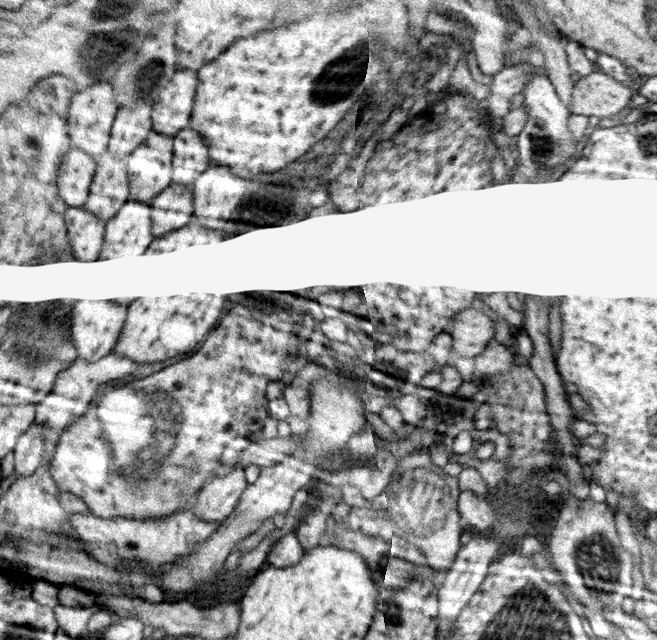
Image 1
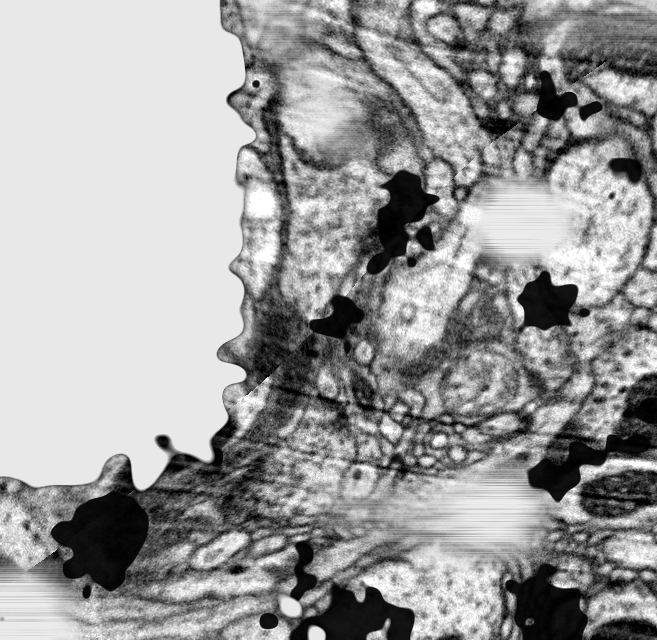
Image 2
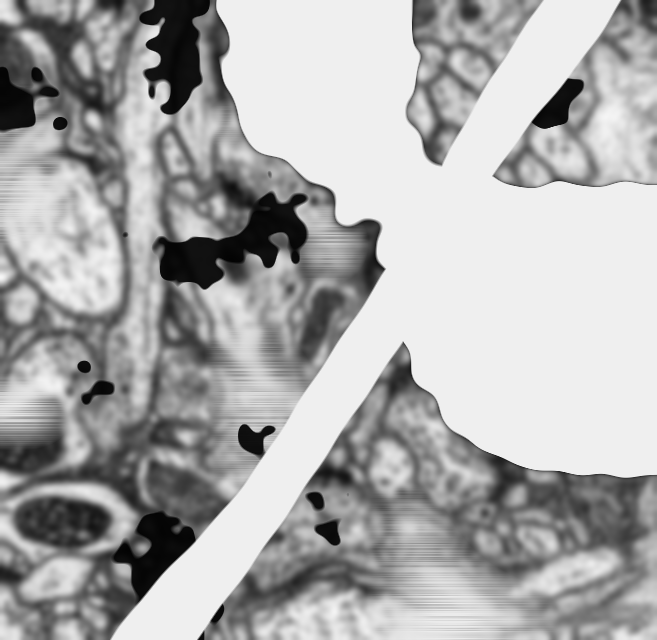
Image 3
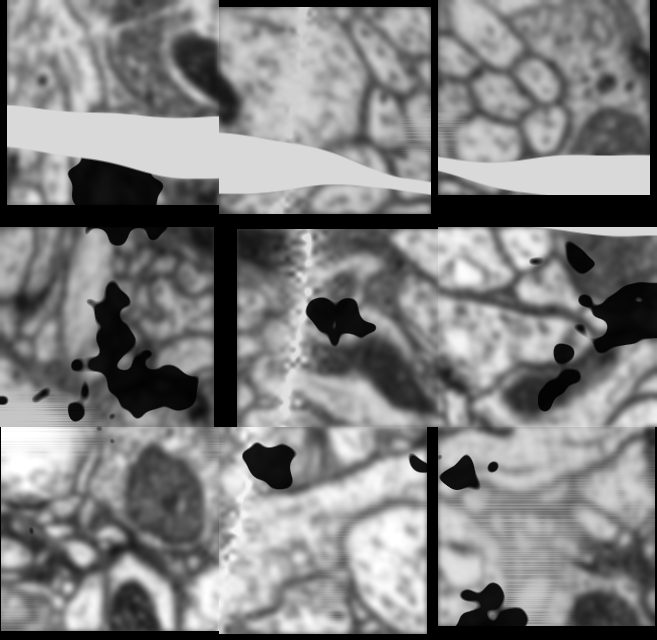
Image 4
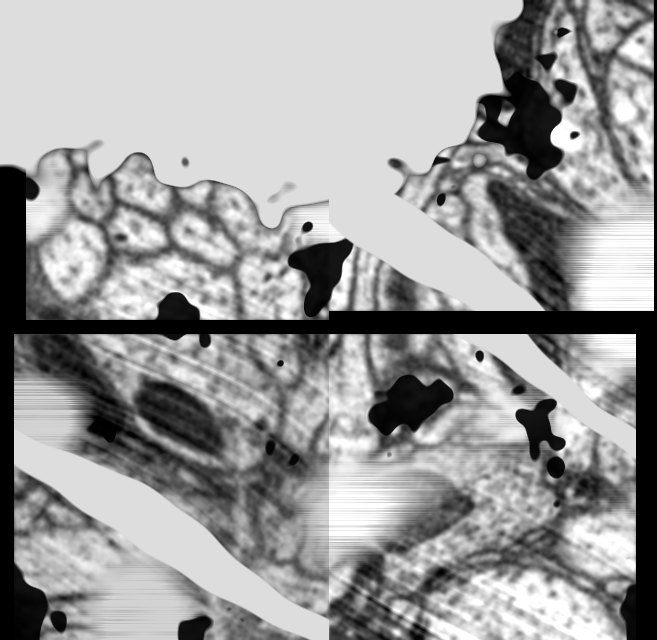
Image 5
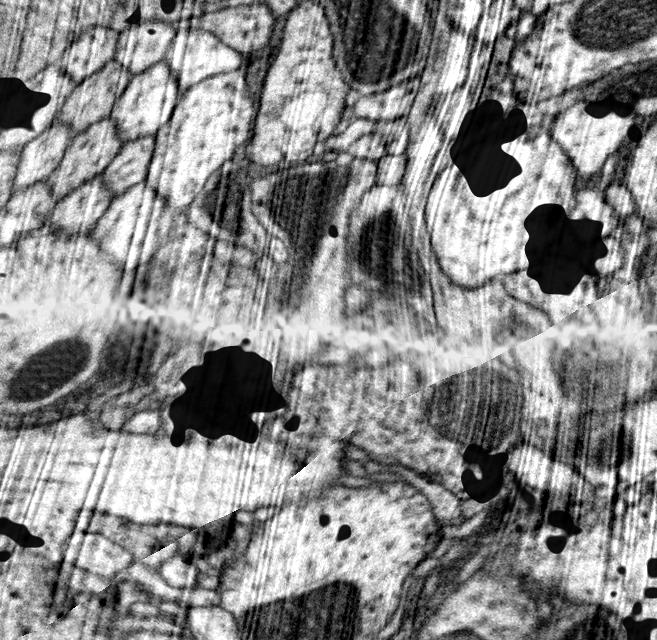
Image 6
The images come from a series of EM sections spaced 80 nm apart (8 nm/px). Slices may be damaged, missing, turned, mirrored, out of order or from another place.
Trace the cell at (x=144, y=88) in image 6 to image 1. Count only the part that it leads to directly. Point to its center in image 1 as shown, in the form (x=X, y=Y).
(x=128, y=238)

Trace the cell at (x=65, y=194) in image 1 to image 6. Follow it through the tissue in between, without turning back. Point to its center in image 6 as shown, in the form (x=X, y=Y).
(x=86, y=57)

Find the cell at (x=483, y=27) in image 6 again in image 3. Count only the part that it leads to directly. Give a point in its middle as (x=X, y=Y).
(x=80, y=59)

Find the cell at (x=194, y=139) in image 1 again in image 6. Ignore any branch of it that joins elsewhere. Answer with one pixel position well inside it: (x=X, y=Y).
(x=77, y=213)

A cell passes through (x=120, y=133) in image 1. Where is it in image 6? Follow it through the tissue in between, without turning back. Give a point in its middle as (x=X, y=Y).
(x=42, y=157)

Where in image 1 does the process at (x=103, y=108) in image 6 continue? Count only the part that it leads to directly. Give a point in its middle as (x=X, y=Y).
(x=111, y=189)

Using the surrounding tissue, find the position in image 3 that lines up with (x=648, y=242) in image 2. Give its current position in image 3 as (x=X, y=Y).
(x=7, y=248)

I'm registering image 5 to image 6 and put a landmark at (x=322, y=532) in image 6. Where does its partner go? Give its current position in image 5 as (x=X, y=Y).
(x=531, y=612)

